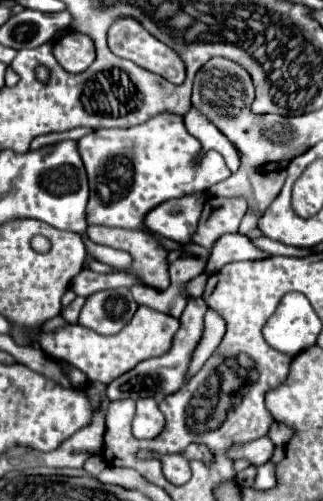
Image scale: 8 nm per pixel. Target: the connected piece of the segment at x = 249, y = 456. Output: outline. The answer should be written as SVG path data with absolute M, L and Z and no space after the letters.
M264 436L264 438L252 440L252 442L244 442L244 444L232 444L228 448L226 456L232 462L244 458L244 460L248 460L254 466L260 466L260 464L264 464L264 462L270 460L272 452L274 452L274 444L272 444L272 440L268 436Z

